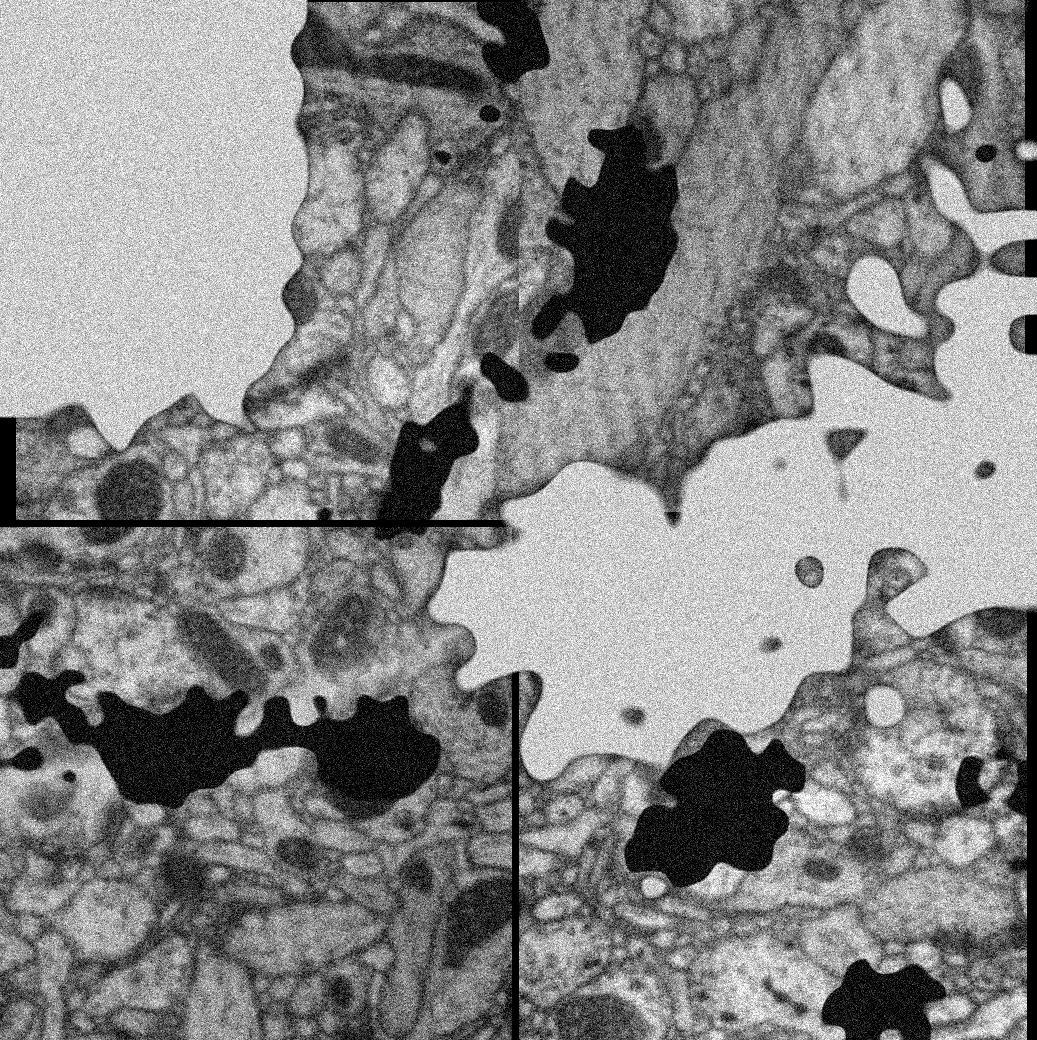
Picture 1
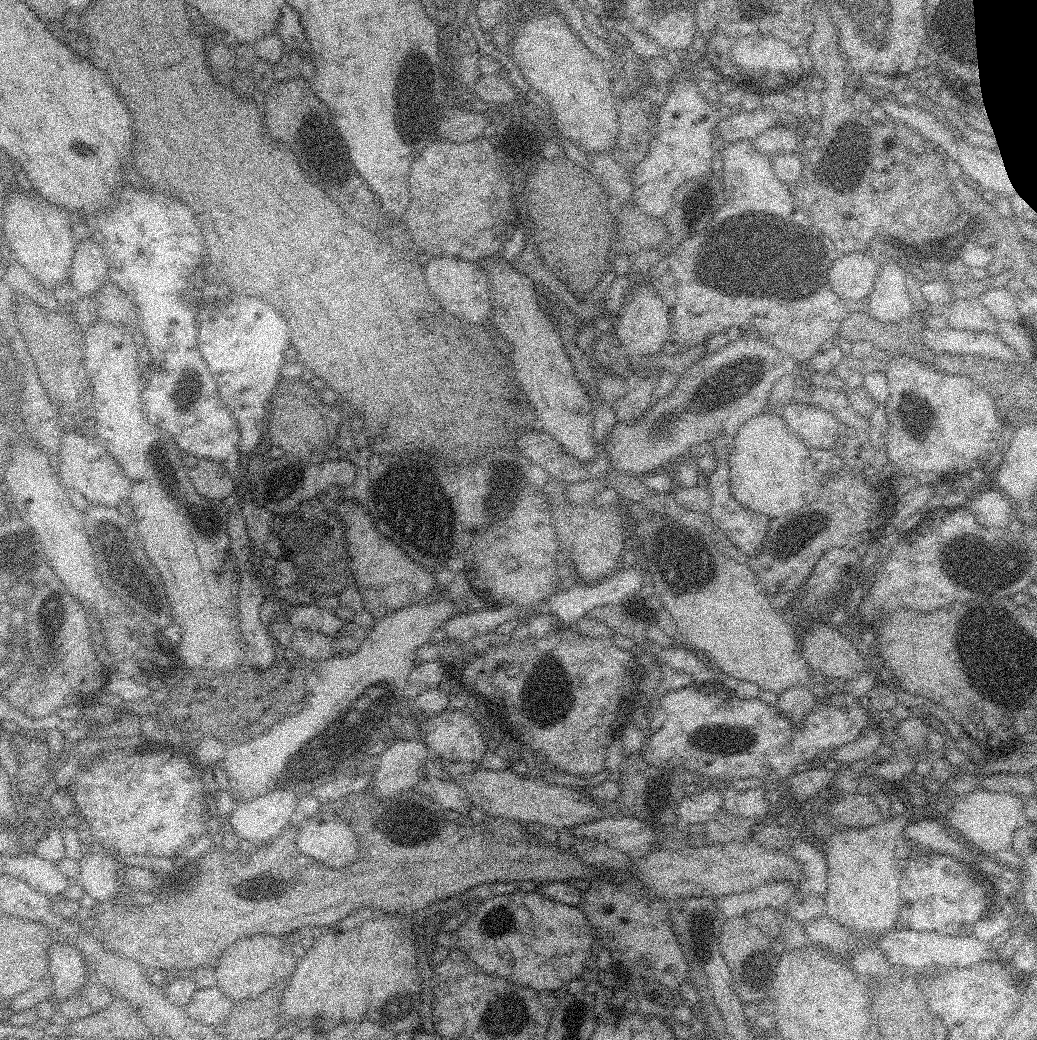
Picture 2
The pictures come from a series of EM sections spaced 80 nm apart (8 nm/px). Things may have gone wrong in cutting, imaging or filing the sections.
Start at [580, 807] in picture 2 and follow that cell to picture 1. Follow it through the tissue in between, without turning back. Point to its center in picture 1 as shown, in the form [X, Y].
[560, 810]

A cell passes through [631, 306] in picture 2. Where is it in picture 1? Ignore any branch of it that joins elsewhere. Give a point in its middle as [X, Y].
[389, 386]

